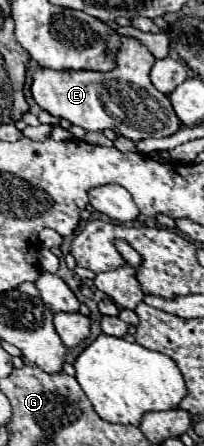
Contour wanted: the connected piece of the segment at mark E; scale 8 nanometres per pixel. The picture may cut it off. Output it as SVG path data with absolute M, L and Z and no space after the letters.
M123 37L123 49L117 53L117 67L107 73L99 71L53 71L39 69L33 75L31 93L41 109L57 119L63 117L87 131L111 129L117 135L129 137L135 143L141 139L161 139L179 131L179 119L167 95L159 93L149 79L155 57L143 43L133 37Z

